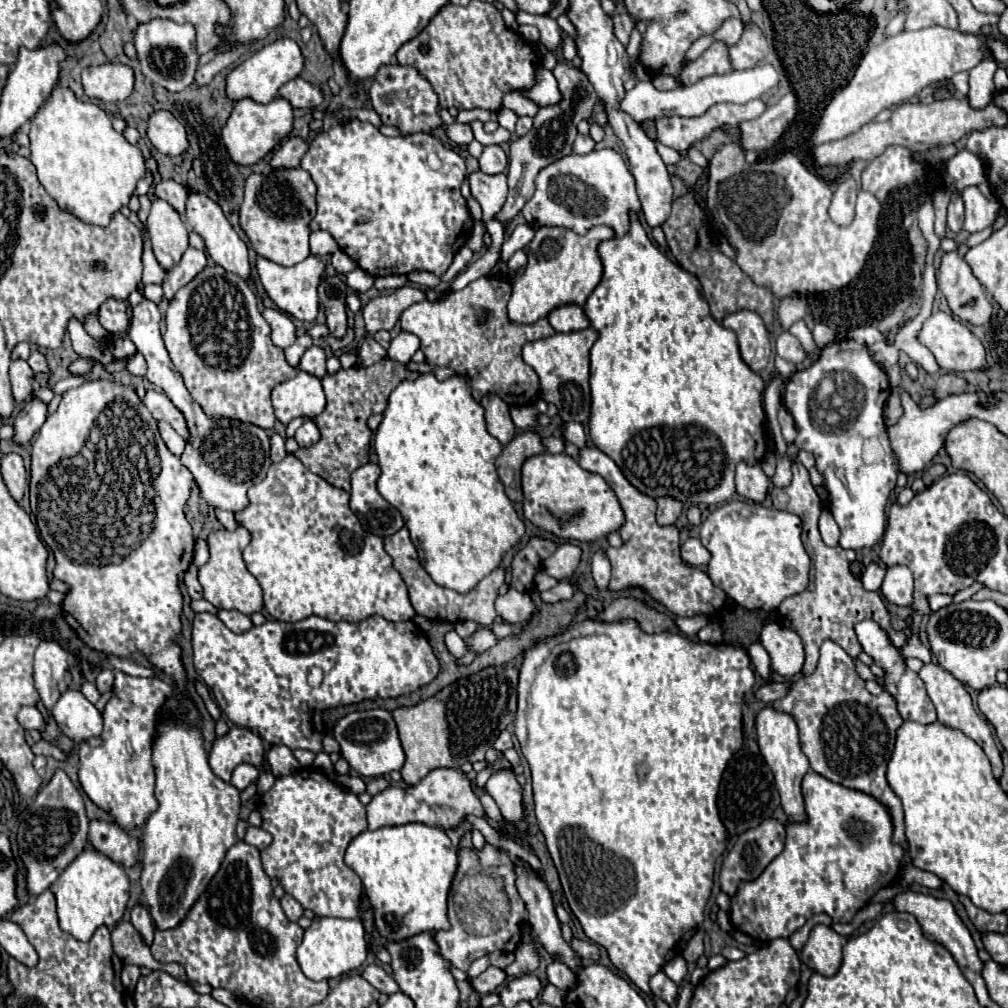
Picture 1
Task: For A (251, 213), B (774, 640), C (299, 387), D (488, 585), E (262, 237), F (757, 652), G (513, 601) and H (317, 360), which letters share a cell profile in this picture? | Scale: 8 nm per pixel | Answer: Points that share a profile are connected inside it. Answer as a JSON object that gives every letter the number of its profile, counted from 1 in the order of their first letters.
{"A":1,"B":2,"C":3,"D":4,"E":1,"F":5,"G":6,"H":7}

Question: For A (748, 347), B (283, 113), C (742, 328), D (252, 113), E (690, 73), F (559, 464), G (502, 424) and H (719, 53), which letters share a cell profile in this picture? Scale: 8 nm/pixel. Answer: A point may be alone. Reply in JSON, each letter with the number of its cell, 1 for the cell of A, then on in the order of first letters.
{"A":1,"B":2,"C":1,"D":2,"E":3,"F":4,"G":5,"H":3}

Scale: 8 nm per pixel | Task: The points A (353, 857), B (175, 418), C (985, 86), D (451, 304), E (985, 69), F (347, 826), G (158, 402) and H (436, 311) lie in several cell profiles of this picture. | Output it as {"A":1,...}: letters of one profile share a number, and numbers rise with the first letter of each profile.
{"A":1,"B":2,"C":3,"D":4,"E":3,"F":5,"G":2,"H":4}

